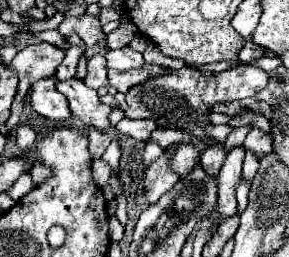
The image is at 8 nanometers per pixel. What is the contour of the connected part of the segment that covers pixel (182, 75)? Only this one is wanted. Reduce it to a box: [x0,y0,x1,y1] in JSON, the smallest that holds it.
[126,66,268,142]

